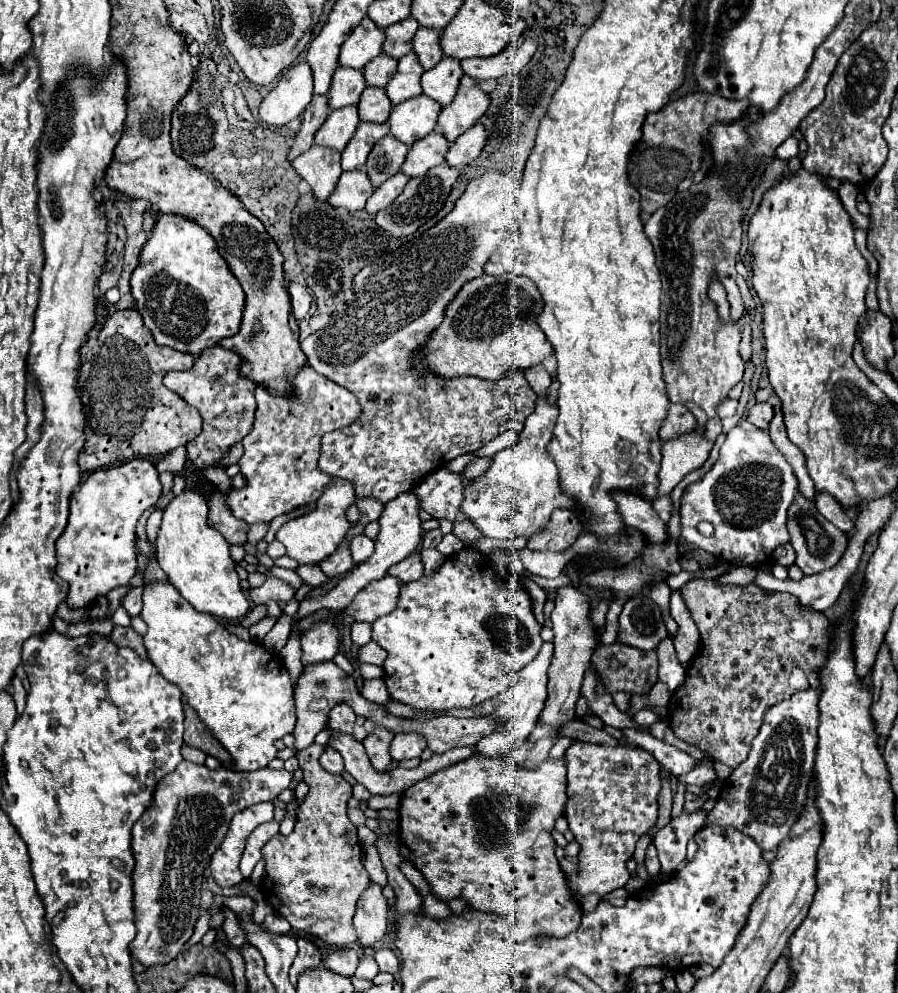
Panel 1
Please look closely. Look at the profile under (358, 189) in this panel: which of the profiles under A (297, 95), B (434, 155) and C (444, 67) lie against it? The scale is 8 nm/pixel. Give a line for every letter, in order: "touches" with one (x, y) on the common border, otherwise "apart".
A: apart
B: apart
C: apart

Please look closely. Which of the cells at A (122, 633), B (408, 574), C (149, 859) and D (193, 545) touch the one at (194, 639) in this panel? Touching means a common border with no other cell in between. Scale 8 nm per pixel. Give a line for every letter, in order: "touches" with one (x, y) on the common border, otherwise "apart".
A: touches (145, 646)
B: apart
C: touches (248, 770)
D: touches (190, 603)

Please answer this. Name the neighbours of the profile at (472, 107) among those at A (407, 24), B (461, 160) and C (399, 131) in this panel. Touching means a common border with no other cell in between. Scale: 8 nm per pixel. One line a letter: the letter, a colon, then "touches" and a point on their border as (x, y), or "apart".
A: apart
B: touches (463, 132)
C: touches (437, 118)

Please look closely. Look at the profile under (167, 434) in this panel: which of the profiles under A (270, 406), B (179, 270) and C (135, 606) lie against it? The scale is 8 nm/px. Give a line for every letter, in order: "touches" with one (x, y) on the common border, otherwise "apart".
A: apart
B: touches (154, 339)
C: apart

